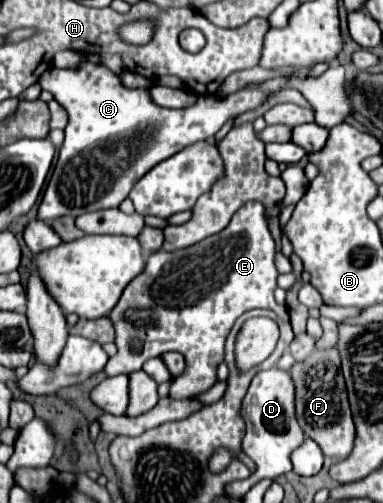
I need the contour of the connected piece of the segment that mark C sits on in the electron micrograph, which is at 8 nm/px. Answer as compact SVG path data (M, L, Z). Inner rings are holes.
M83 61L83 67L73 71L53 67L39 77L39 85L49 91L69 115L65 141L37 211L37 219L47 225L65 215L79 217L89 211L119 207L135 181L157 163L191 143L213 137L229 117L237 117L265 101L265 93L241 89L221 101L217 101L215 95L201 95L191 107L167 109L155 105L147 89L127 89L105 65L97 67L89 61Z

